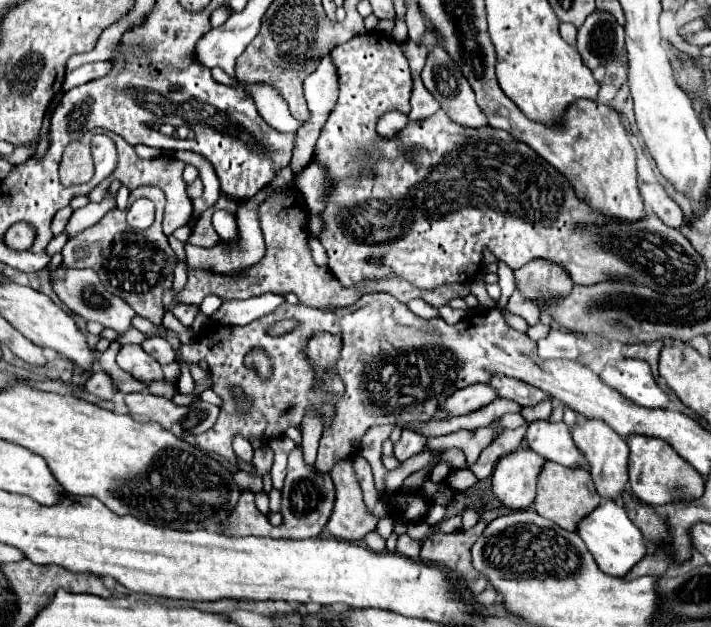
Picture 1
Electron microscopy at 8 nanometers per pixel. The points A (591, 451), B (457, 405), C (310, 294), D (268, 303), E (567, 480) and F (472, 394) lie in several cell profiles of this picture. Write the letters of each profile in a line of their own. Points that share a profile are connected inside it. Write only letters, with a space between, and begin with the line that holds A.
A
B F
C
D
E

